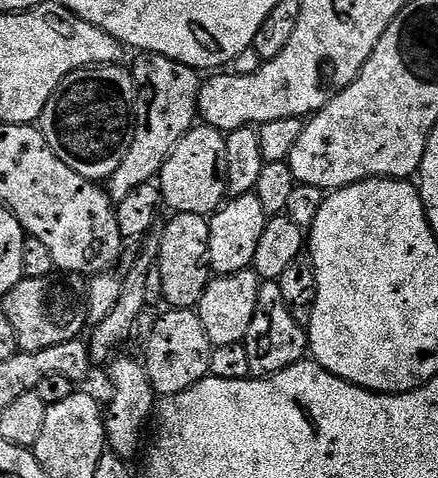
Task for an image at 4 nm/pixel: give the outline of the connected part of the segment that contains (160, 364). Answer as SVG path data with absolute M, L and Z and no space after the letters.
M167 310L147 336L145 369L151 389L160 397L175 396L191 388L198 380L207 379L211 370L212 344L207 341L198 315L191 310Z

